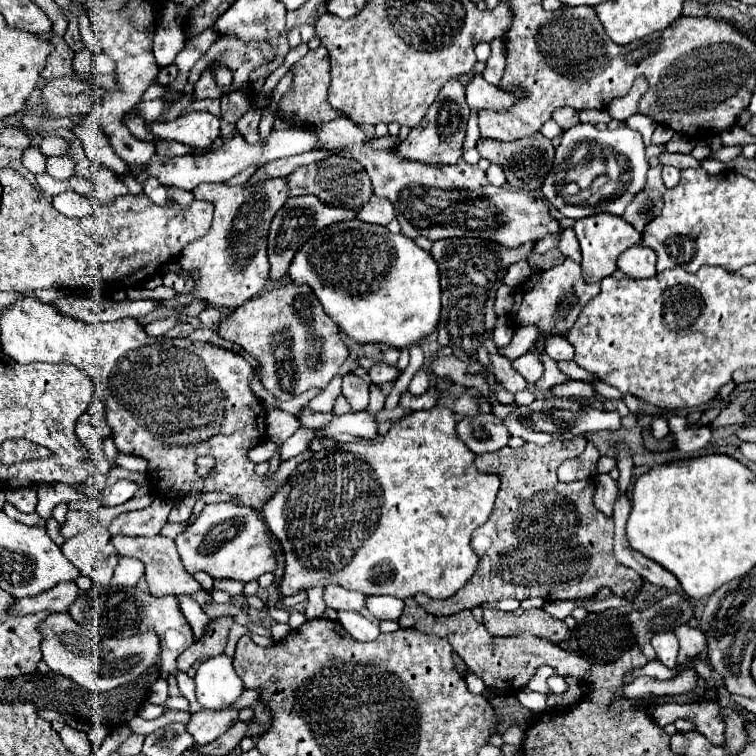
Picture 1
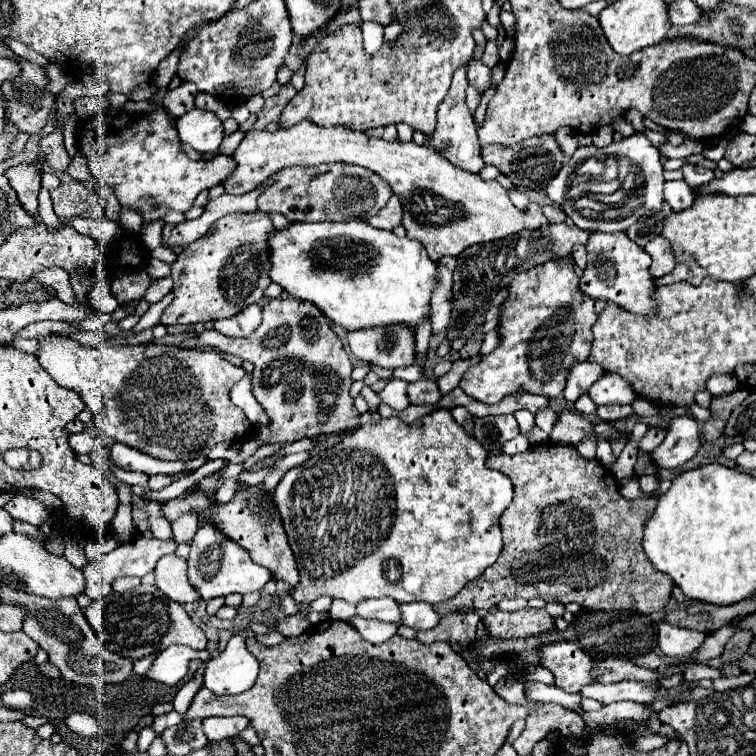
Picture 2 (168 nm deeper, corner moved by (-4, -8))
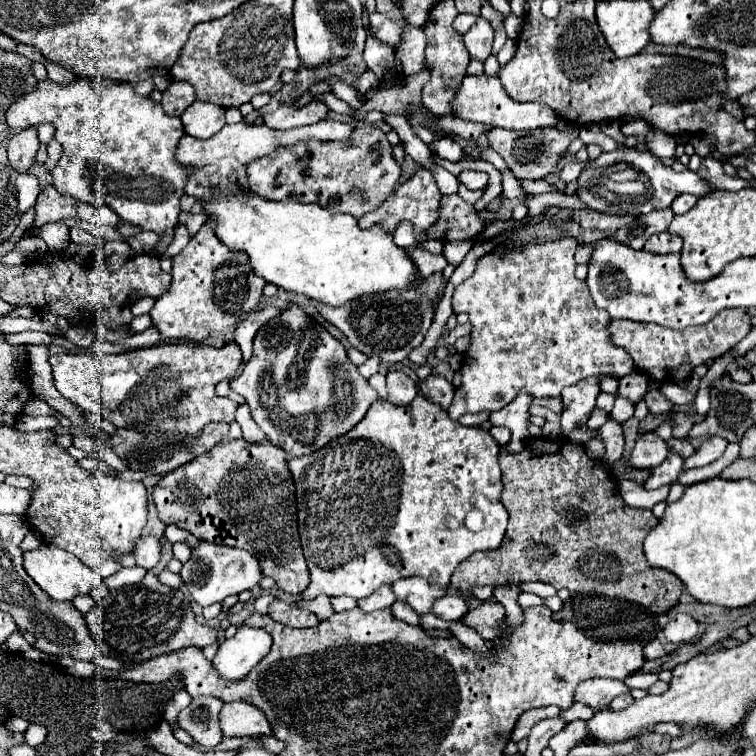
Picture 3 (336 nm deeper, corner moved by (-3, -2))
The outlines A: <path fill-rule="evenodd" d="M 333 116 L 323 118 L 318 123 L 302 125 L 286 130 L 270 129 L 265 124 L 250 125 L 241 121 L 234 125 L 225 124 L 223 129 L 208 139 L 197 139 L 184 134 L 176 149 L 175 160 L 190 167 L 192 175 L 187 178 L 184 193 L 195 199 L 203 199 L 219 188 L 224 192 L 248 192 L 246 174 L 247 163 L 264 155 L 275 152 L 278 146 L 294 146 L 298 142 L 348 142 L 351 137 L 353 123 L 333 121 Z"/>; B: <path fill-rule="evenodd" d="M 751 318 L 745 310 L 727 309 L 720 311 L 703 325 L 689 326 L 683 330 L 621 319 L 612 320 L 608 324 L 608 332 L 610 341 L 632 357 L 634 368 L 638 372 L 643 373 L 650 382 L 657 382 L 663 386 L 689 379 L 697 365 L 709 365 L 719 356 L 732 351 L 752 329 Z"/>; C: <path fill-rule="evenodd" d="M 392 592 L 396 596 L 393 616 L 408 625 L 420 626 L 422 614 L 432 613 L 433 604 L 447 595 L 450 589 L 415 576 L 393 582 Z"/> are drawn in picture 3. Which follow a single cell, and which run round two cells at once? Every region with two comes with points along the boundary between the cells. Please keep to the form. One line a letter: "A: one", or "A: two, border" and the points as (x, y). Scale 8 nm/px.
A: one
B: one
C: two, border (396, 600), (405, 601), (421, 614)

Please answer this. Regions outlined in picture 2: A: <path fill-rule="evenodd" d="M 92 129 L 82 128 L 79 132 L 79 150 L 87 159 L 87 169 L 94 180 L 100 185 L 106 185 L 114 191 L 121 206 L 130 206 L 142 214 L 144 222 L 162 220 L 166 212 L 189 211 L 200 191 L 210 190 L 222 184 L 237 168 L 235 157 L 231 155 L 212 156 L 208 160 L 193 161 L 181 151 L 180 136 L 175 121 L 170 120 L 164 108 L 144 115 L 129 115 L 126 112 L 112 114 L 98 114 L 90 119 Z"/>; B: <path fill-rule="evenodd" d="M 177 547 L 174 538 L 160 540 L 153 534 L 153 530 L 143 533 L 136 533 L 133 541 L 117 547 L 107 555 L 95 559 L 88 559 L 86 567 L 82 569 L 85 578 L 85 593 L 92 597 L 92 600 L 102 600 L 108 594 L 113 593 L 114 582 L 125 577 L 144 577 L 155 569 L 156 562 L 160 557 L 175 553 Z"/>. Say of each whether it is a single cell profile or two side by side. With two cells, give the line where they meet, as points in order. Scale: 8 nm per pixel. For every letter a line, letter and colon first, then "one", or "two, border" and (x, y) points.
A: one
B: one

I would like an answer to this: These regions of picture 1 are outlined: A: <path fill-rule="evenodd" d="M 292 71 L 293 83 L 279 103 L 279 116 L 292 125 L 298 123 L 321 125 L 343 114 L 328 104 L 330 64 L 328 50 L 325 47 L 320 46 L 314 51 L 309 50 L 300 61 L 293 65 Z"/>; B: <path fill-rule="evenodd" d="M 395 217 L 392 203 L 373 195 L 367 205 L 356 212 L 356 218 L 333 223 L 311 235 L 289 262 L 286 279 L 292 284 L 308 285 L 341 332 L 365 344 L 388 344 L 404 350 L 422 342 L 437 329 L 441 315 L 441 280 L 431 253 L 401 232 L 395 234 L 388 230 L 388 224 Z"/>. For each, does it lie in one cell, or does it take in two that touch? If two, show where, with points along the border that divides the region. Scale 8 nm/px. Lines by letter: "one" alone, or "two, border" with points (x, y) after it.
A: one
B: two, border (356, 218), (364, 222), (386, 226)

